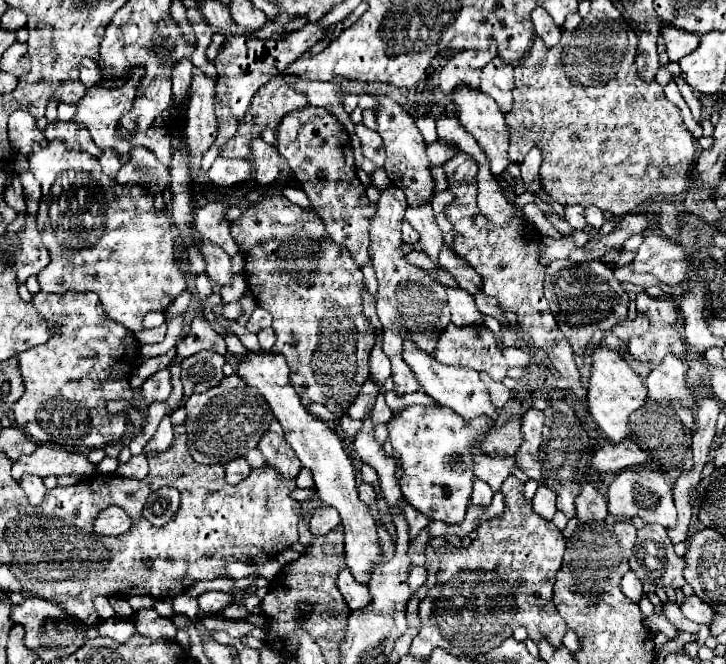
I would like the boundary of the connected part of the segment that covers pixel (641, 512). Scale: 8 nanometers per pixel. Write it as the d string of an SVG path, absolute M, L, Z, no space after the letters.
M649 466L635 468L635 470L623 470L617 474L617 478L611 482L607 492L607 506L613 516L643 518L645 524L661 524L665 528L673 528L677 522L677 510L673 504L671 486L667 484L661 470L651 470Z

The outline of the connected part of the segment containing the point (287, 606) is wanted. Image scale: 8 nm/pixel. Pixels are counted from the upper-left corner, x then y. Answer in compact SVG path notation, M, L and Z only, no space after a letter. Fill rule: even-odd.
M342 526L331 530L325 536L314 536L305 558L299 558L297 562L289 562L281 568L281 572L271 580L271 584L279 584L279 594L275 592L275 586L269 590L269 594L261 600L261 612L271 618L295 618L295 602L309 600L315 604L315 612L319 614L333 614L333 616L347 616L349 608L341 596L341 592L335 586L335 576L345 568L345 553L343 550L344 533ZM327 544L327 552L325 552ZM319 548L319 550L317 550ZM325 556L325 558L323 558Z

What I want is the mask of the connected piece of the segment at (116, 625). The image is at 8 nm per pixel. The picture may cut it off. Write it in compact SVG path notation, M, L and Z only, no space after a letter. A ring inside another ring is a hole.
M111 618L111 620L103 620L99 626L97 626L99 634L101 636L109 636L117 642L129 642L129 638L135 634L135 624L133 620L125 620L125 618Z

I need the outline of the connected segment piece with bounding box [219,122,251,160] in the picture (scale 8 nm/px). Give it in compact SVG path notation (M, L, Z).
M239 122L239 130L237 130L237 134L221 146L219 156L223 156L223 158L241 158L241 160L251 160L251 148L247 146L249 140L251 140L251 136L247 136L247 134L243 136L243 134L241 134L241 122Z

